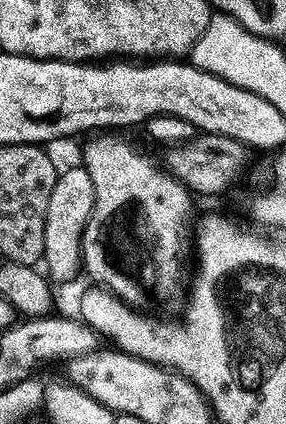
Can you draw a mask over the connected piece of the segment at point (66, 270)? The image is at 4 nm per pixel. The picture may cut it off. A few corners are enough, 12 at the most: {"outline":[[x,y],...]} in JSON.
{"outline":[[64,169],[45,224],[46,273],[71,282],[83,270],[93,215],[87,170]]}

